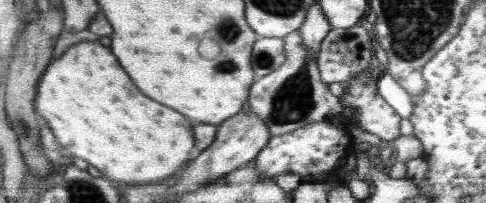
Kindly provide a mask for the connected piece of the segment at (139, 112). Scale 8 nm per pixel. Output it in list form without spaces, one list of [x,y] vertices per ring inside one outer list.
[[[98,41],[71,45],[60,57],[50,61],[36,89],[34,110],[46,120],[62,148],[66,148],[73,157],[94,165],[113,181],[127,185],[160,183],[194,158],[194,123],[190,123],[191,119],[140,93],[110,49],[102,47]]]

